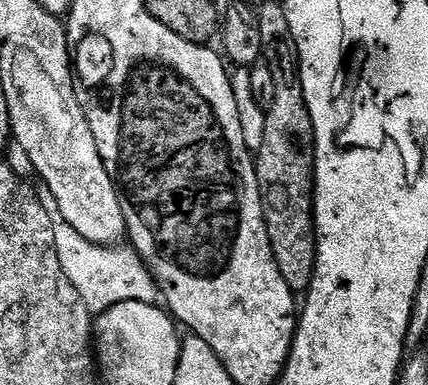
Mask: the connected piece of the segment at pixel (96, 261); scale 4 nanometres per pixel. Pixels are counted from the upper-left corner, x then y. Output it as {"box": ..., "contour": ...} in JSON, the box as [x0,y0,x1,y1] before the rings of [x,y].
{"box":[39,188,161,314],"contour":[[[41,188],[39,194],[42,207],[46,207],[46,215],[50,215],[54,223],[54,243],[58,247],[58,259],[62,263],[62,271],[66,271],[66,279],[74,283],[74,291],[82,295],[86,307],[92,314],[105,313],[110,306],[127,301],[161,304],[160,288],[156,286],[152,272],[148,270],[148,266],[144,264],[135,249],[95,245],[82,239],[82,235],[78,235],[78,231],[74,231],[74,227],[70,227],[70,223],[62,219],[62,211],[58,211],[58,203],[50,190]]]}

